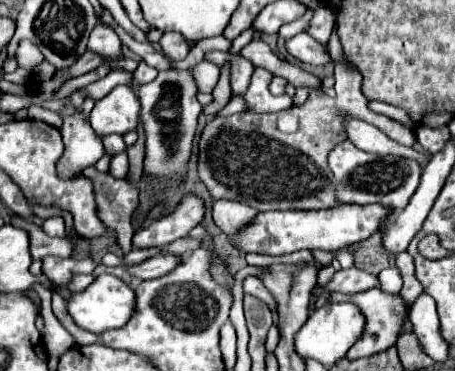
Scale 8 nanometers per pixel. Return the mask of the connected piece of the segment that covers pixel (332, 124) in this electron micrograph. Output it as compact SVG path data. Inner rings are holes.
M336 63L334 79L336 97L312 91L304 105L294 105L290 109L296 119L296 129L290 133L280 129L278 113L240 113L212 119L204 127L198 143L198 173L202 183L208 187L212 199L236 199L258 211L320 209L336 205L326 157L330 149L338 145L340 137L346 139L340 115L354 115L366 123L376 125L401 145L414 145L416 135L412 129L368 109L368 101L366 97L362 97L360 91L362 75L358 69ZM322 95L326 95L326 99L322 99Z

